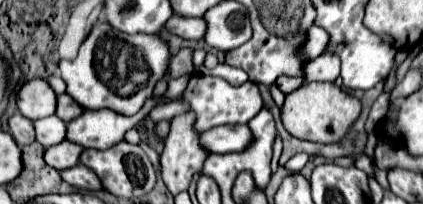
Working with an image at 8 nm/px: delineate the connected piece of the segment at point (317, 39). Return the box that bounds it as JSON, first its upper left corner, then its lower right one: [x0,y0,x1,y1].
[298,25,328,61]

